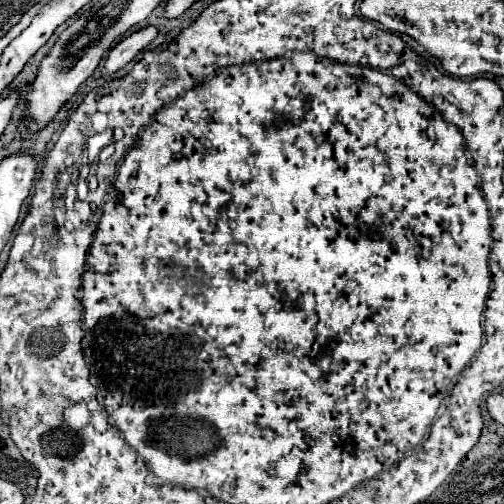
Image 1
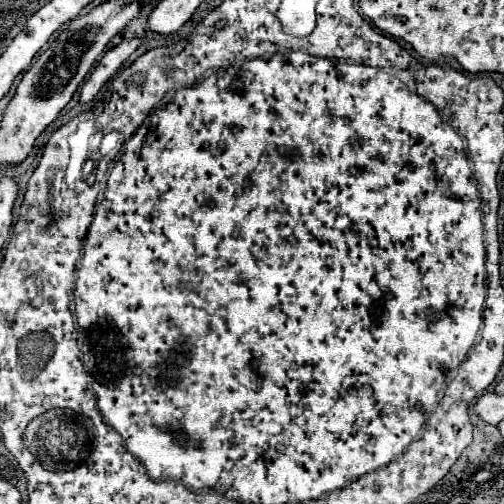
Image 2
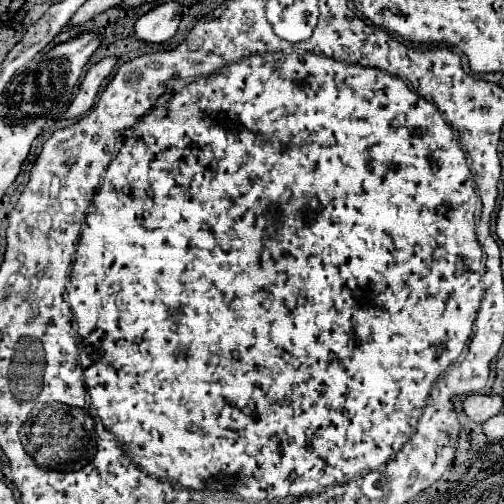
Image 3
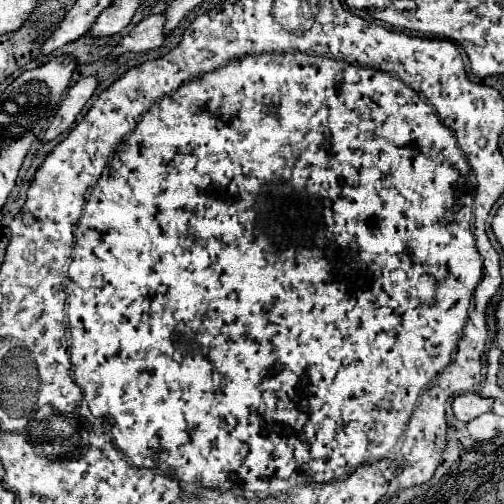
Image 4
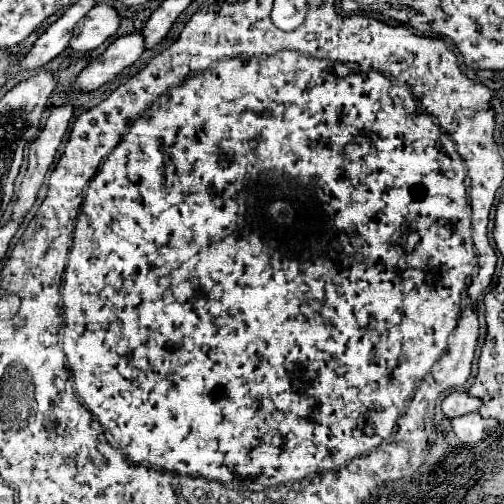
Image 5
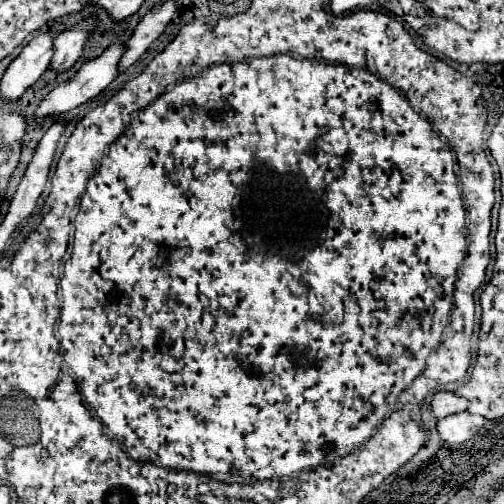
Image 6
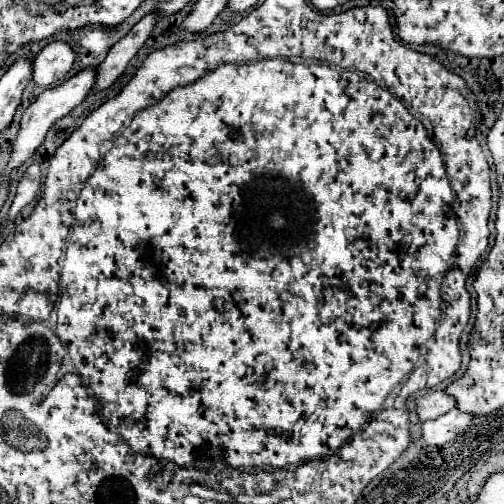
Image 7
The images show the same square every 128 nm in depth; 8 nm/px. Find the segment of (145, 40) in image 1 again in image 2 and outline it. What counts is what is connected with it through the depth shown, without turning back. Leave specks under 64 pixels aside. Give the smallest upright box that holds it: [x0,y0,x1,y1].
[80,38,140,102]

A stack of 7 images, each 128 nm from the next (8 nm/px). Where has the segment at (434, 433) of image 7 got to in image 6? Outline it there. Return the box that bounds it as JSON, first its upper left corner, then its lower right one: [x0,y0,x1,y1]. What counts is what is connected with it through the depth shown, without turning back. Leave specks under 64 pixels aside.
[438,412,486,444]

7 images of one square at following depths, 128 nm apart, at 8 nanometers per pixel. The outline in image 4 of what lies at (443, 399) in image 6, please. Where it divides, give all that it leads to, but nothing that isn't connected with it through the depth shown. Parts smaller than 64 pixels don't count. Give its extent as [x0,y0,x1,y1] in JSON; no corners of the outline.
[452,392,492,422]

